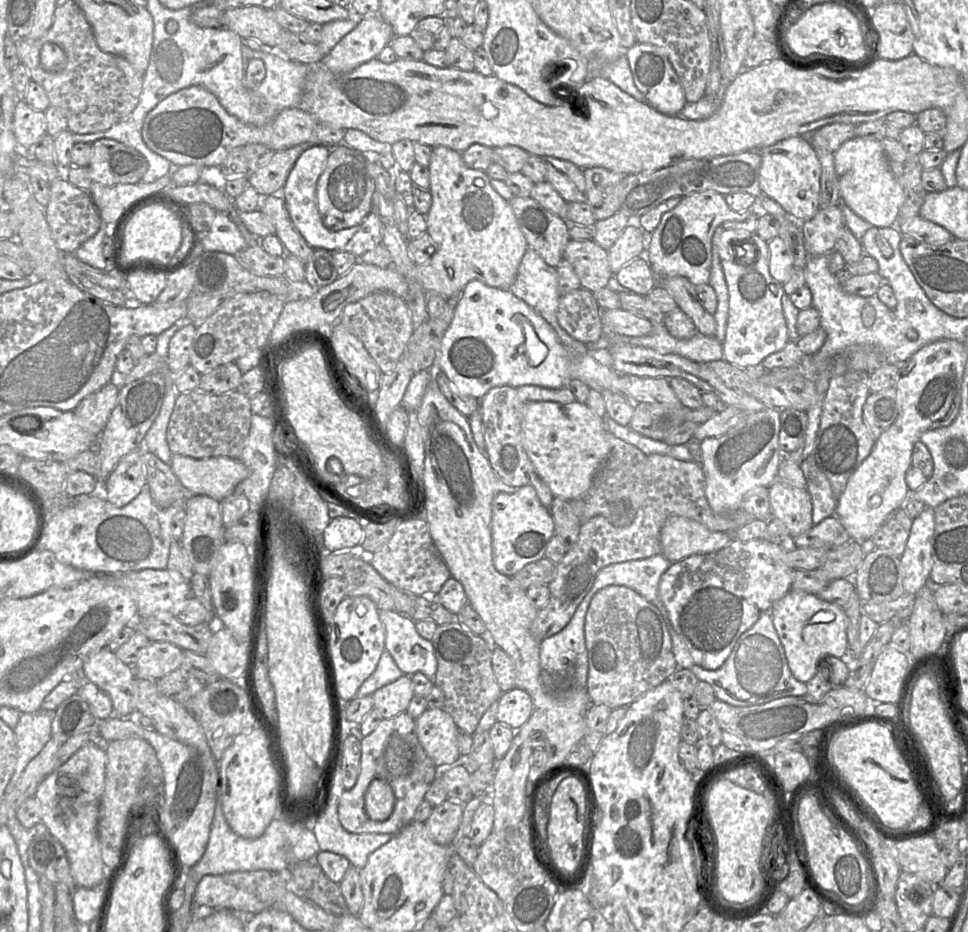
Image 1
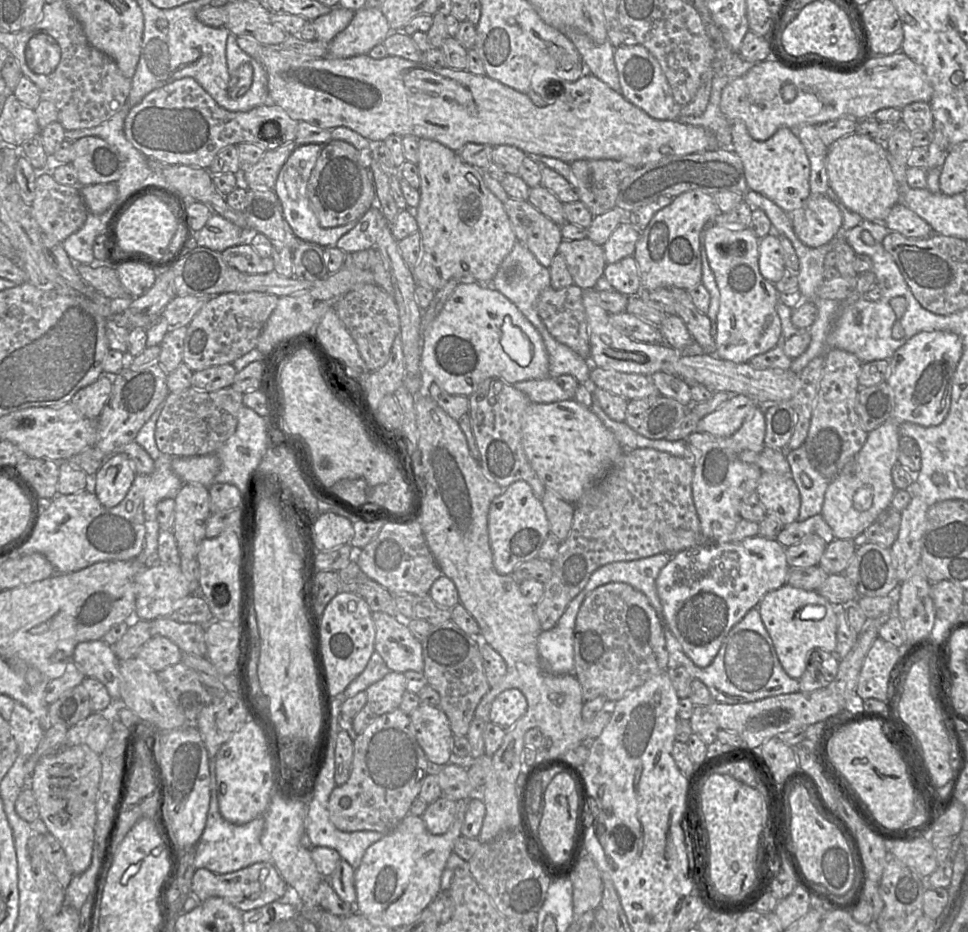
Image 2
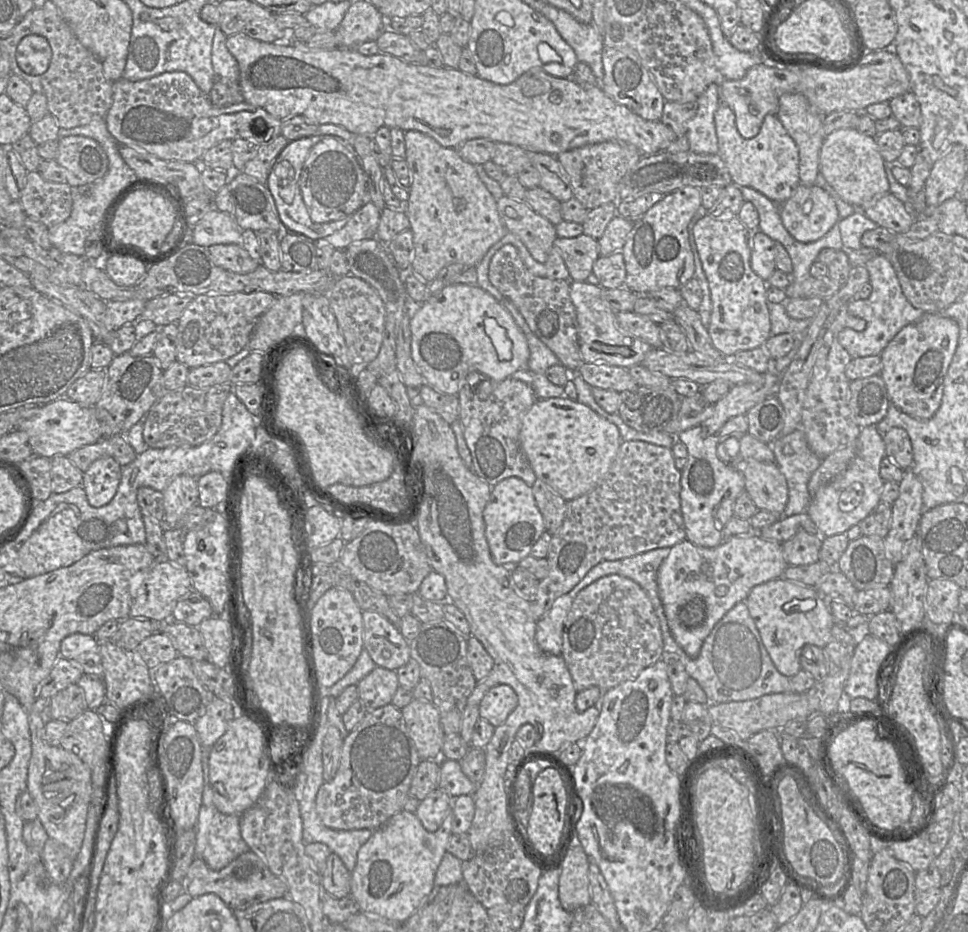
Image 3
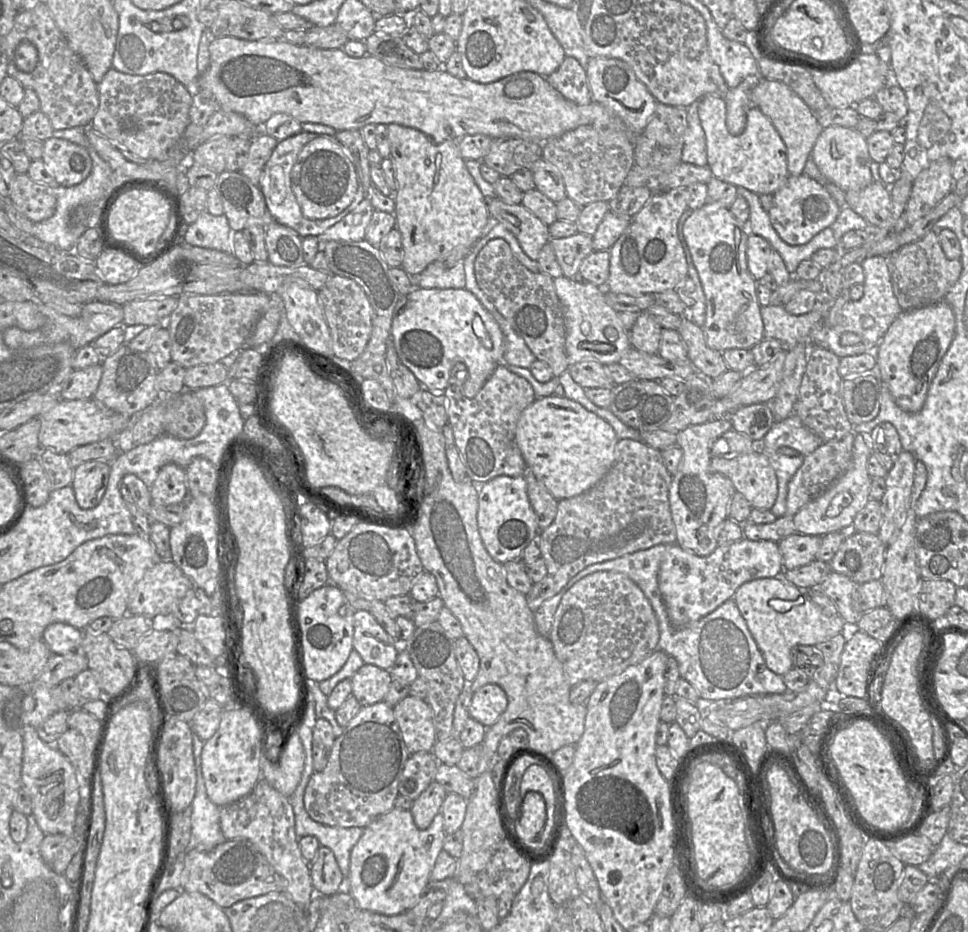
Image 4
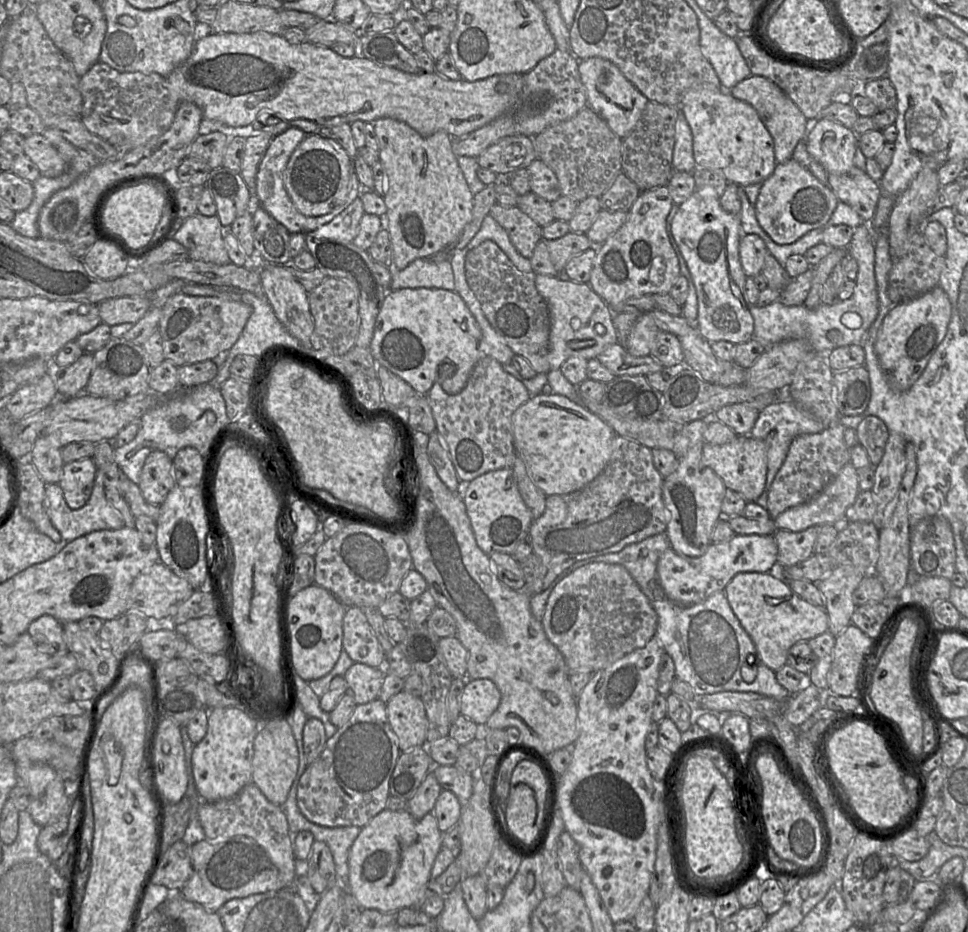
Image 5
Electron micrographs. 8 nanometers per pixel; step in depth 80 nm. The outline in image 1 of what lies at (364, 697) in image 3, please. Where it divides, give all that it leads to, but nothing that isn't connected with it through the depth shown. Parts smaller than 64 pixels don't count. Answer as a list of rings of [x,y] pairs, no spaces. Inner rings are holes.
[[[403,675],[396,681],[387,684],[372,695],[373,705],[382,719],[392,718],[406,709],[414,696],[410,676]]]

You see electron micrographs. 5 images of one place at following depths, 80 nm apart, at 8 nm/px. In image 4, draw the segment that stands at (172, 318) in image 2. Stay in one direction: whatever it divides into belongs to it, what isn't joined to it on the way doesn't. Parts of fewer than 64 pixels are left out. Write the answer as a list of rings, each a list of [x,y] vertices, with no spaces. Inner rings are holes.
[[[164,297],[157,299],[135,300],[127,302],[123,307],[122,325],[131,326],[141,324],[144,326],[163,326],[164,321],[178,305],[178,297]]]

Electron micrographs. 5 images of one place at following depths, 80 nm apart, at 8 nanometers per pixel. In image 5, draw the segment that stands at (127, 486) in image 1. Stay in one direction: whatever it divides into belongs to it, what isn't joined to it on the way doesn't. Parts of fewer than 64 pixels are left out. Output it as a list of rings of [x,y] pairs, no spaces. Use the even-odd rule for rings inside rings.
[[[92,458],[64,463],[58,485],[63,490],[67,505],[73,510],[89,500],[96,477],[97,467]]]

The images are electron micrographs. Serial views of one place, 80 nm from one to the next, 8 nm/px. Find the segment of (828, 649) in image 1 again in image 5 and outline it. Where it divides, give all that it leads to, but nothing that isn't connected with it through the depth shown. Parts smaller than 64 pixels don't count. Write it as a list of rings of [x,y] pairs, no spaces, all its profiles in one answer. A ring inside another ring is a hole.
[[[776,571],[739,573],[723,592],[752,639],[760,659],[775,672],[787,664],[788,651],[794,644],[807,642],[828,631],[825,609],[814,606],[794,593],[787,580]]]

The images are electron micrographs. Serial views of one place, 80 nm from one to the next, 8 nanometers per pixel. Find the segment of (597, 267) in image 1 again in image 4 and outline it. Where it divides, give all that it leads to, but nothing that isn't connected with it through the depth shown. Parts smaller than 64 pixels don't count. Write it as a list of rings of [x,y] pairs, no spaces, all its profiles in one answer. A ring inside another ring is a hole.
[[[577,232],[565,238],[552,238],[549,240],[549,244],[554,250],[556,259],[563,271],[563,275],[575,280],[582,280],[578,277],[579,267],[582,261],[594,251],[592,236]]]

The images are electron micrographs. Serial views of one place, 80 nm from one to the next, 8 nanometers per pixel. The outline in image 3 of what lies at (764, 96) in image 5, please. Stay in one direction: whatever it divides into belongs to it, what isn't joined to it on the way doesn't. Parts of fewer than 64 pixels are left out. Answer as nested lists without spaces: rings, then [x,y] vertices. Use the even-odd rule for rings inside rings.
[[[798,92],[783,93],[778,101],[775,112],[784,128],[795,141],[799,150],[799,177],[802,184],[811,186],[816,184],[819,175],[819,156],[825,138],[822,117],[809,103],[807,98]]]

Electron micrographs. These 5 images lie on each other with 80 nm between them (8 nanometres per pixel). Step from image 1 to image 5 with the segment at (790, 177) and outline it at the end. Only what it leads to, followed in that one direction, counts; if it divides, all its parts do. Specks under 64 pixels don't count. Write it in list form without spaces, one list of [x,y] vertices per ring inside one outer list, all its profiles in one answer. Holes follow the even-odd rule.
[[[702,88],[686,92],[678,108],[692,132],[696,167],[720,171],[742,187],[763,183],[774,172],[778,162],[773,138],[749,103],[725,89]]]

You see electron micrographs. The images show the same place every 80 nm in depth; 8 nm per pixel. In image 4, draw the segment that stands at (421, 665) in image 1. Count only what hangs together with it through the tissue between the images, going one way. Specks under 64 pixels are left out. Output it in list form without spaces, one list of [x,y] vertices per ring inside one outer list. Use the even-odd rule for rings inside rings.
[[[367,611],[354,613],[353,649],[365,664],[389,670],[401,650],[401,645],[390,637]]]

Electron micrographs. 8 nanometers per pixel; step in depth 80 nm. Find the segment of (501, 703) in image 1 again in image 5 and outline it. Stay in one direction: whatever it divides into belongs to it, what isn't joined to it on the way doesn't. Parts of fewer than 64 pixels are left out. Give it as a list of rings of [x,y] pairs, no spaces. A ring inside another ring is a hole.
[[[489,679],[468,682],[460,696],[460,714],[477,725],[484,725],[497,710],[501,700],[498,687]]]

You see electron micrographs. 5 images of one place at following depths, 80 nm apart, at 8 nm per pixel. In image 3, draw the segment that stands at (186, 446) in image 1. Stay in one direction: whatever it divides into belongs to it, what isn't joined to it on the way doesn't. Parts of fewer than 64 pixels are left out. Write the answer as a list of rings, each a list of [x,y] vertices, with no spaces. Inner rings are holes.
[[[186,385],[177,391],[164,391],[164,395],[153,405],[143,419],[143,439],[145,443],[150,448],[167,448],[172,446],[197,446],[210,440],[221,427],[223,405],[230,392],[233,392],[231,385],[215,385],[207,388],[195,388]]]

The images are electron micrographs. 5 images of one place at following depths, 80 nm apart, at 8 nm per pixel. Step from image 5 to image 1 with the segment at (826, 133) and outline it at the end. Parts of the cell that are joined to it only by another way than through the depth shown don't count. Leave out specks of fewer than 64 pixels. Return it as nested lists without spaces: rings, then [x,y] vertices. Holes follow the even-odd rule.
[[[855,136],[843,143],[833,155],[844,203],[872,226],[896,226],[904,202],[904,191],[890,168],[882,142]]]

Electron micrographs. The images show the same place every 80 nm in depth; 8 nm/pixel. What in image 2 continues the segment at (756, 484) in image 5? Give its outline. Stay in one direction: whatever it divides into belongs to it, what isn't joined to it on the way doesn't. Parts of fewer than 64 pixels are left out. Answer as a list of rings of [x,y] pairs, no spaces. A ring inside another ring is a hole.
[[[763,471],[755,492],[767,515],[779,519],[784,526],[798,521],[801,499],[791,477]]]

